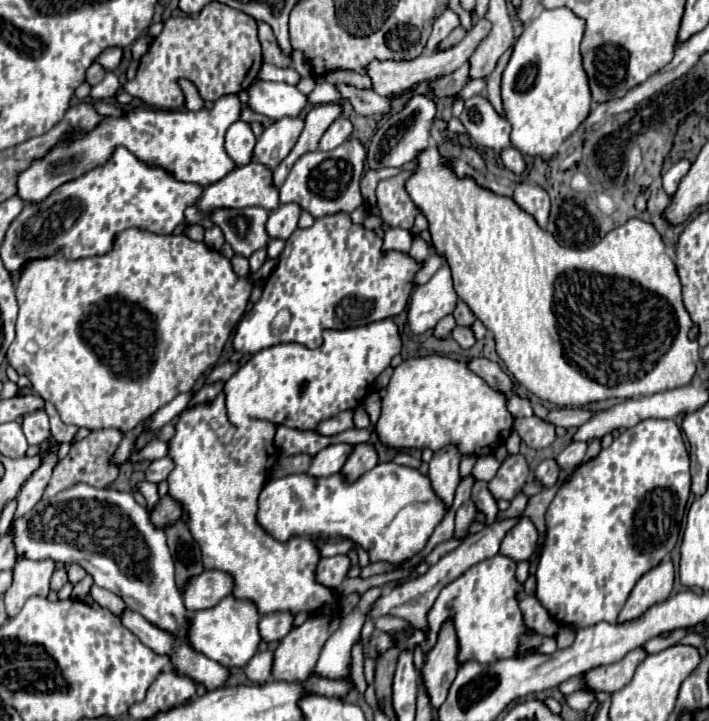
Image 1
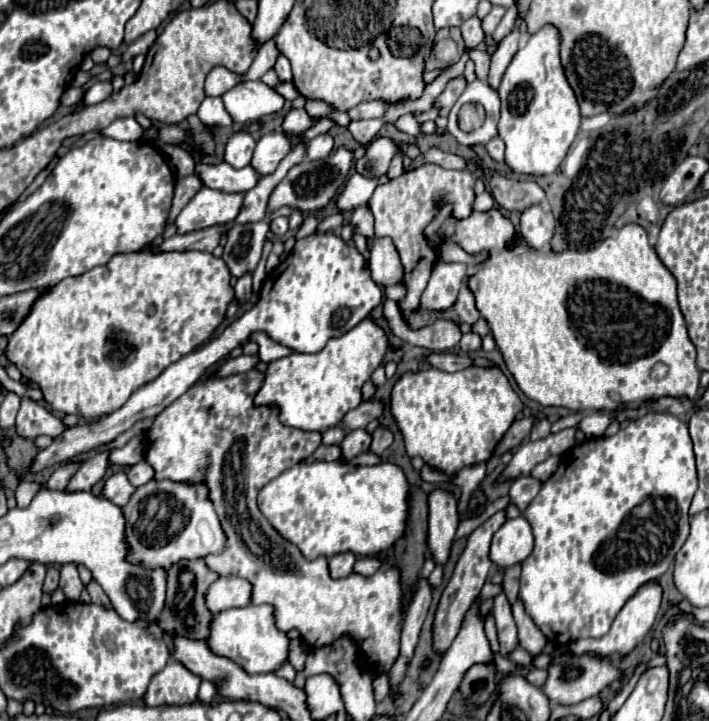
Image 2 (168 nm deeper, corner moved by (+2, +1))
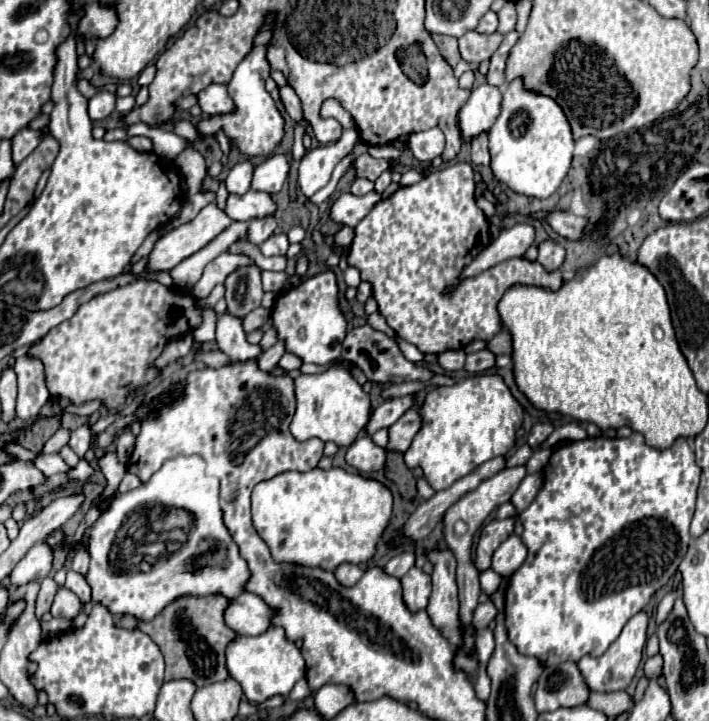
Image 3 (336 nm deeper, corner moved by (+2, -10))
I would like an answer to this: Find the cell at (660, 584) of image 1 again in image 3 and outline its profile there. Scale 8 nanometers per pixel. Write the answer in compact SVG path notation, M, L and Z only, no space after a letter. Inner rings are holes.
M639 611L637 615L633 615L629 619L629 623L623 627L621 635L617 637L617 641L609 647L609 651L605 655L601 655L601 657L589 657L589 655L585 655L577 663L577 667L579 667L579 671L581 671L583 679L585 679L585 685L591 691L601 691L601 693L611 693L611 691L627 689L629 683L635 677L637 667L639 667L645 641L647 641L647 615L643 611Z

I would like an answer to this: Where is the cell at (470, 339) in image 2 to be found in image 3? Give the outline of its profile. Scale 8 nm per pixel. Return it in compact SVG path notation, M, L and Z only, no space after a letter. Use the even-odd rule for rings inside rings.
M487 349L467 355L467 361L465 361L465 371L467 373L483 373L483 371L493 369L493 367L495 367L495 355Z

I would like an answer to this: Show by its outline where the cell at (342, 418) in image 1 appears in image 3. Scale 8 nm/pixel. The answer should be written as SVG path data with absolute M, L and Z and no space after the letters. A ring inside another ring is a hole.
M407 395L407 397L403 397L403 399L387 399L385 403L381 403L381 405L373 411L373 415L371 415L369 423L367 423L369 435L373 435L375 431L379 431L379 429L383 429L383 427L389 429L407 409L413 407L413 403L415 403L415 395Z

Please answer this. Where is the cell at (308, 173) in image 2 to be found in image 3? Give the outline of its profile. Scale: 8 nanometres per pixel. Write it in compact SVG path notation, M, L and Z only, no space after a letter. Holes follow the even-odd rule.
M265 217L265 219L253 219L247 227L245 239L253 245L261 245L265 239L269 239L277 229L277 217Z

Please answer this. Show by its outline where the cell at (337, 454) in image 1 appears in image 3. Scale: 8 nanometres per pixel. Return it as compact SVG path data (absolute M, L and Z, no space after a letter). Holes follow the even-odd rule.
M359 437L349 449L347 449L347 463L355 467L361 475L373 473L385 467L385 449L375 445L371 437Z

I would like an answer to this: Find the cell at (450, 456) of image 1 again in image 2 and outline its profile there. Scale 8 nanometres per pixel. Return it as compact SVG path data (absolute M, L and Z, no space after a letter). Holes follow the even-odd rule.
M435 488L427 496L429 502L429 548L435 556L437 564L445 564L449 558L451 542L457 532L459 514L457 500L453 492L445 488Z

